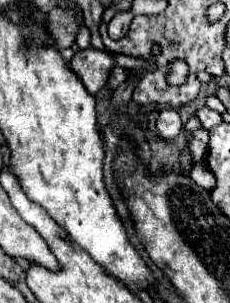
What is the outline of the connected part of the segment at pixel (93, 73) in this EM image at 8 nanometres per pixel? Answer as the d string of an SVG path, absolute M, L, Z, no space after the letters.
M79 50L69 62L69 68L77 74L89 94L97 94L105 84L109 70L113 68L113 60L103 50Z

